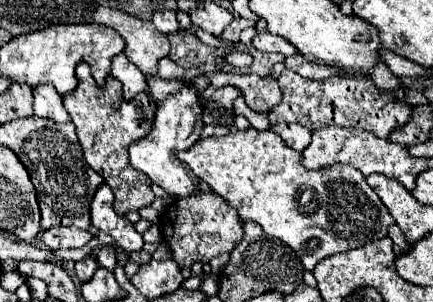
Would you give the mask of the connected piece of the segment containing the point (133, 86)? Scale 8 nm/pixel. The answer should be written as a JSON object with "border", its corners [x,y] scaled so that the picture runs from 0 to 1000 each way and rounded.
{"border":[[[275,175],[275,189],[266,189],[256,248],[284,275],[289,321],[312,321],[330,301],[344,308],[344,281],[335,268],[330,242],[321,242],[321,228],[312,228],[312,215],[303,215],[303,202],[293,202],[289,175]]]}

